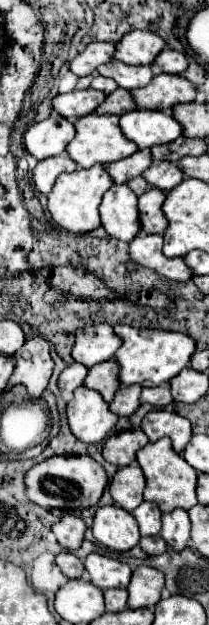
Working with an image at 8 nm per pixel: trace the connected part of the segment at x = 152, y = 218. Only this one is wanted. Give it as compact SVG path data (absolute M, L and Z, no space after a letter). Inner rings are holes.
M151 187L139 197L139 219L143 233L159 233L163 235L169 221L161 209L165 201L165 191Z

